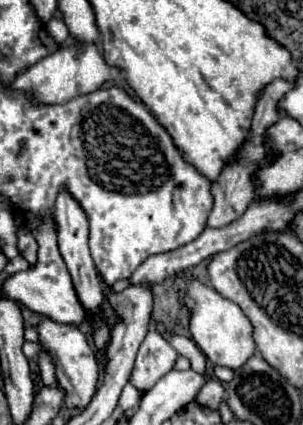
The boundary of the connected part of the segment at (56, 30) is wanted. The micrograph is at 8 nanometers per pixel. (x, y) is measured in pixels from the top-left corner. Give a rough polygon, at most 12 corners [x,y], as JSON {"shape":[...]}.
{"shape":[[59,17],[47,23],[49,33],[57,43],[69,37],[65,21]]}

